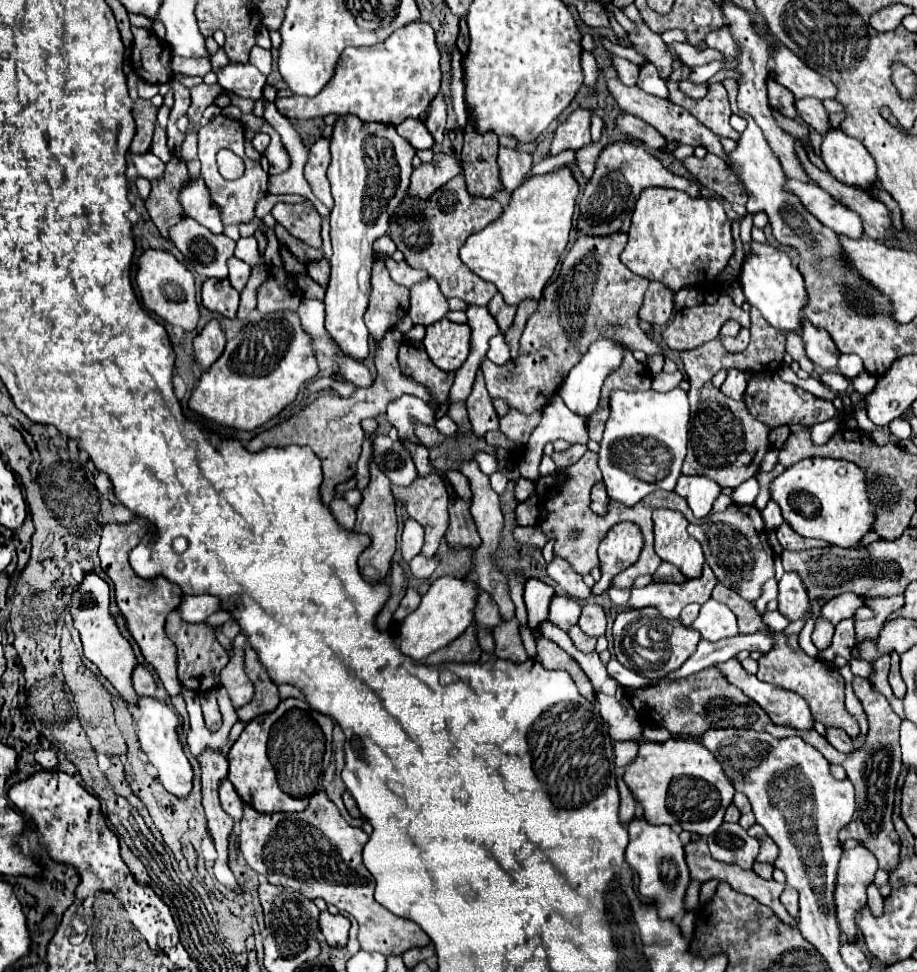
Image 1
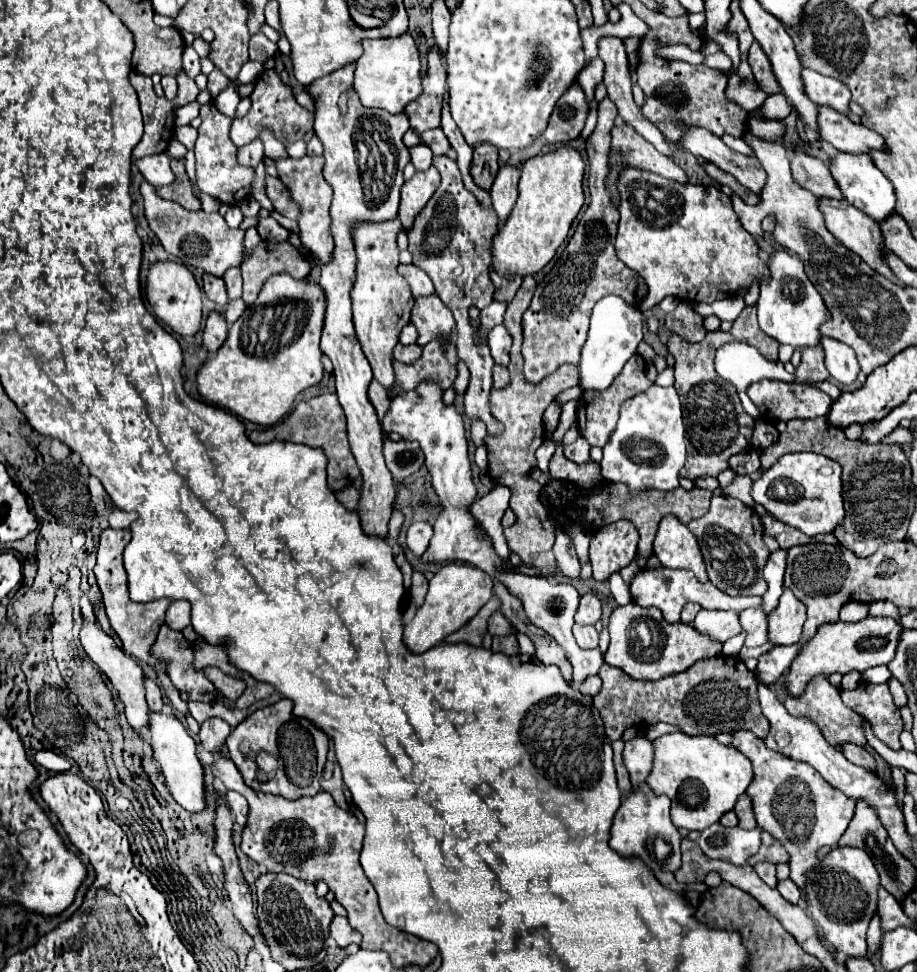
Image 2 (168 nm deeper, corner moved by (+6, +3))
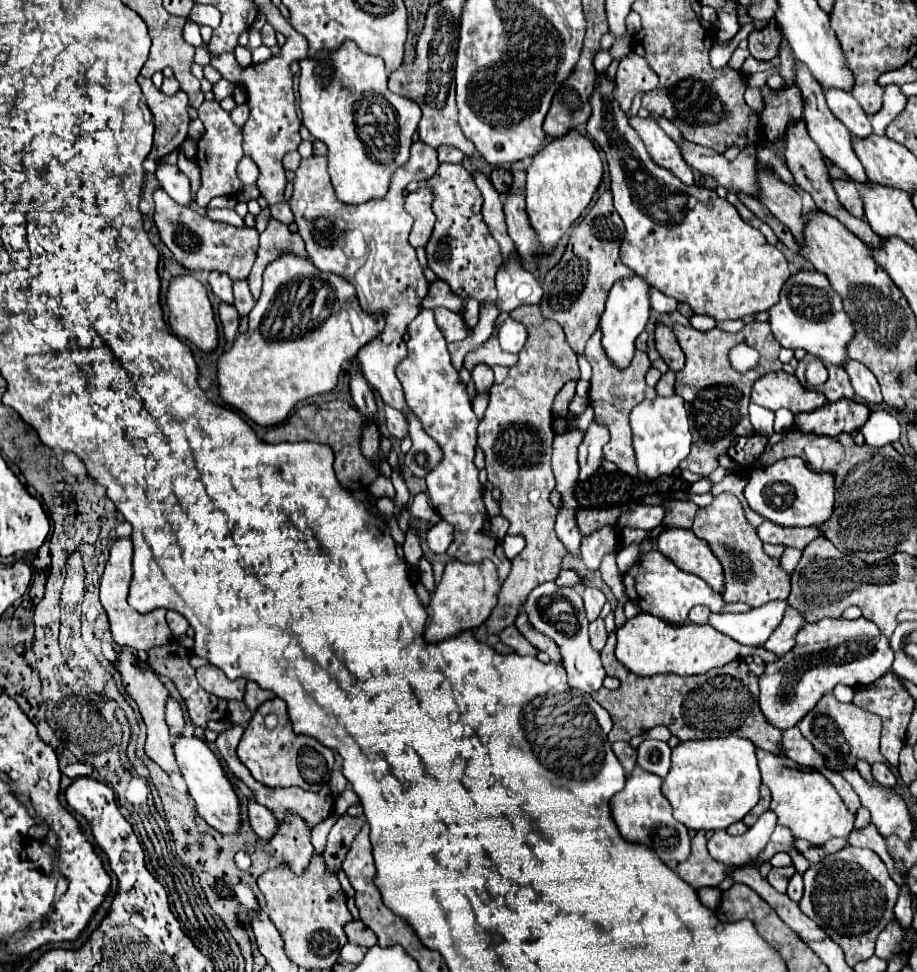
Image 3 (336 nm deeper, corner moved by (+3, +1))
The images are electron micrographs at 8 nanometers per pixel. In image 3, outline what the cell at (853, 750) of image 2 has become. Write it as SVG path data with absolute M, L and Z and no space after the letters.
M875 762L875 764L871 764L871 774L873 774L873 778L879 782L879 784L883 784L883 786L895 786L895 782L897 782L897 776L893 774L893 770L887 766L887 764L883 764L883 762Z

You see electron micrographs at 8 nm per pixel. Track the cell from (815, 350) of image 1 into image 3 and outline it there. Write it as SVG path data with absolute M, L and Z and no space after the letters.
M847 358L843 364L845 372L849 374L851 386L855 390L855 394L867 402L881 402L881 392L879 392L879 384L875 380L875 376L857 360Z

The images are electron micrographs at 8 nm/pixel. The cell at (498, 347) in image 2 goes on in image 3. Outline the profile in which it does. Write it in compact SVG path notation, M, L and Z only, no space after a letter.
M507 318L503 322L503 326L499 328L497 338L499 338L501 350L511 352L511 354L517 354L523 348L525 340L527 340L527 330L525 330L525 326L521 322L515 322L515 320Z

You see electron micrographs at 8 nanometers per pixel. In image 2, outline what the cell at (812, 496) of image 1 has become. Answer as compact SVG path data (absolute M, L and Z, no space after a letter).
M786 454L754 480L750 494L754 502L764 506L776 520L798 528L808 536L814 536L822 532L832 532L836 524L844 520L840 474L840 464L822 454Z

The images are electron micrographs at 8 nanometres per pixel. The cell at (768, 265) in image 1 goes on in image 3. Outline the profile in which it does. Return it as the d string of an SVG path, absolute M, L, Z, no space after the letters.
M799 270L789 276L781 288L781 300L769 310L769 324L773 336L783 348L803 348L823 362L839 366L843 366L843 358L847 358L845 346L851 334L855 334L851 320L841 306L841 298L835 294L835 290L831 290L827 278L817 270Z

